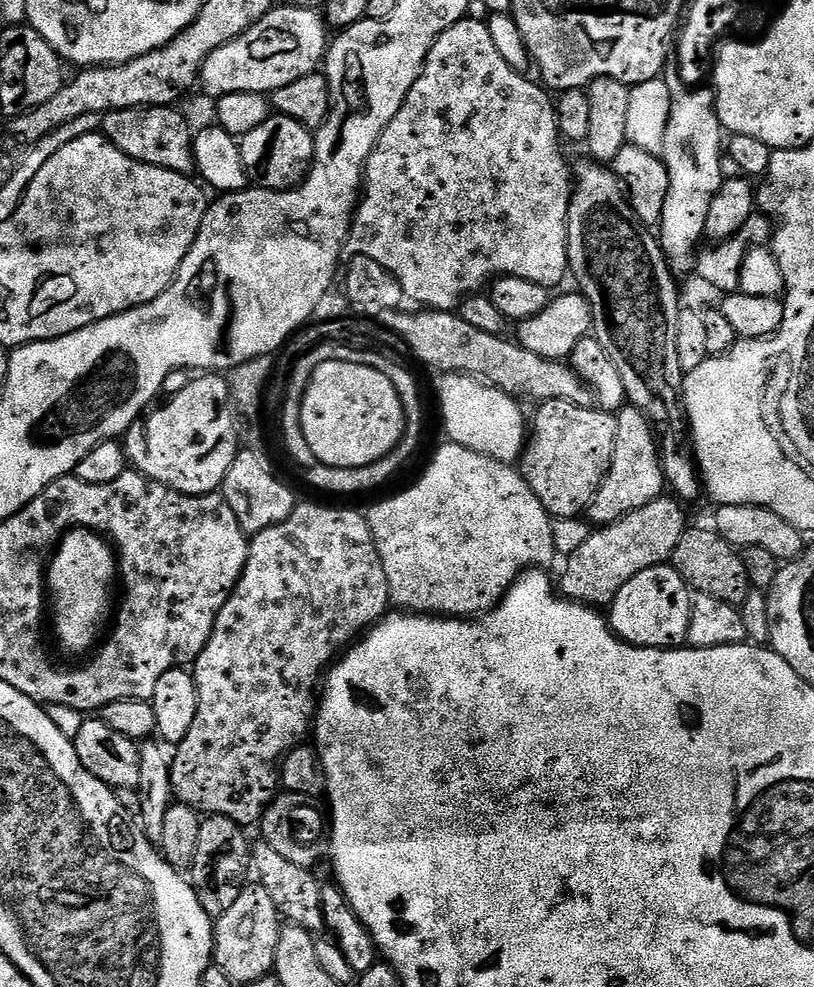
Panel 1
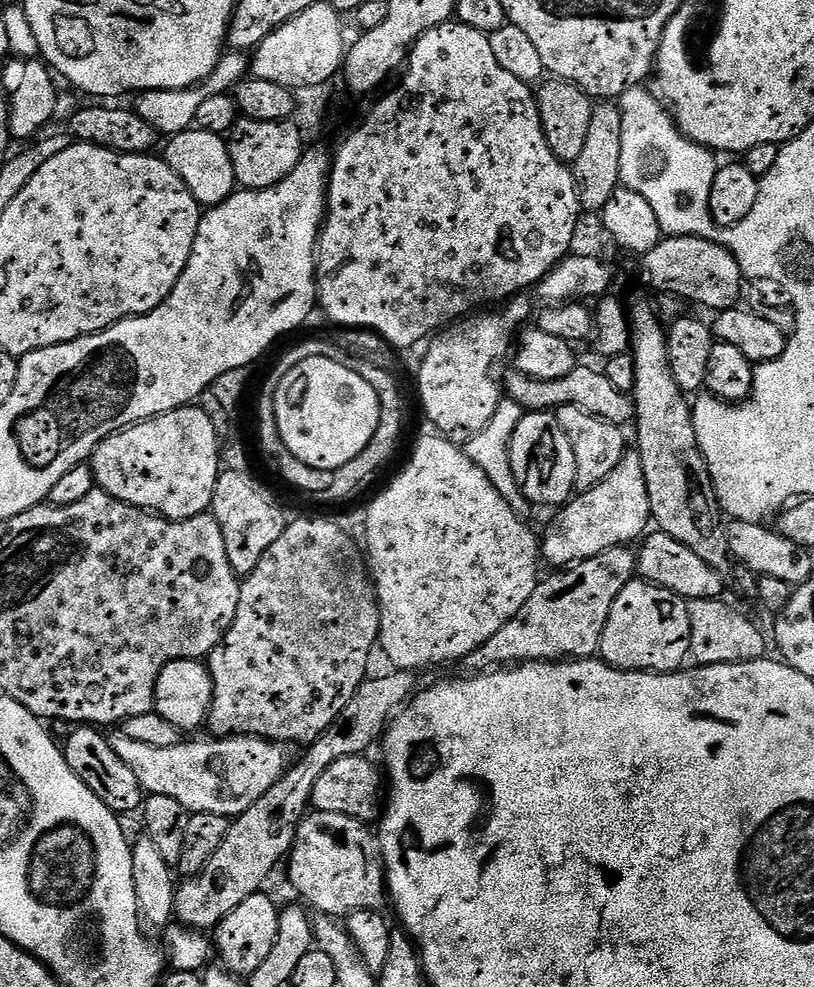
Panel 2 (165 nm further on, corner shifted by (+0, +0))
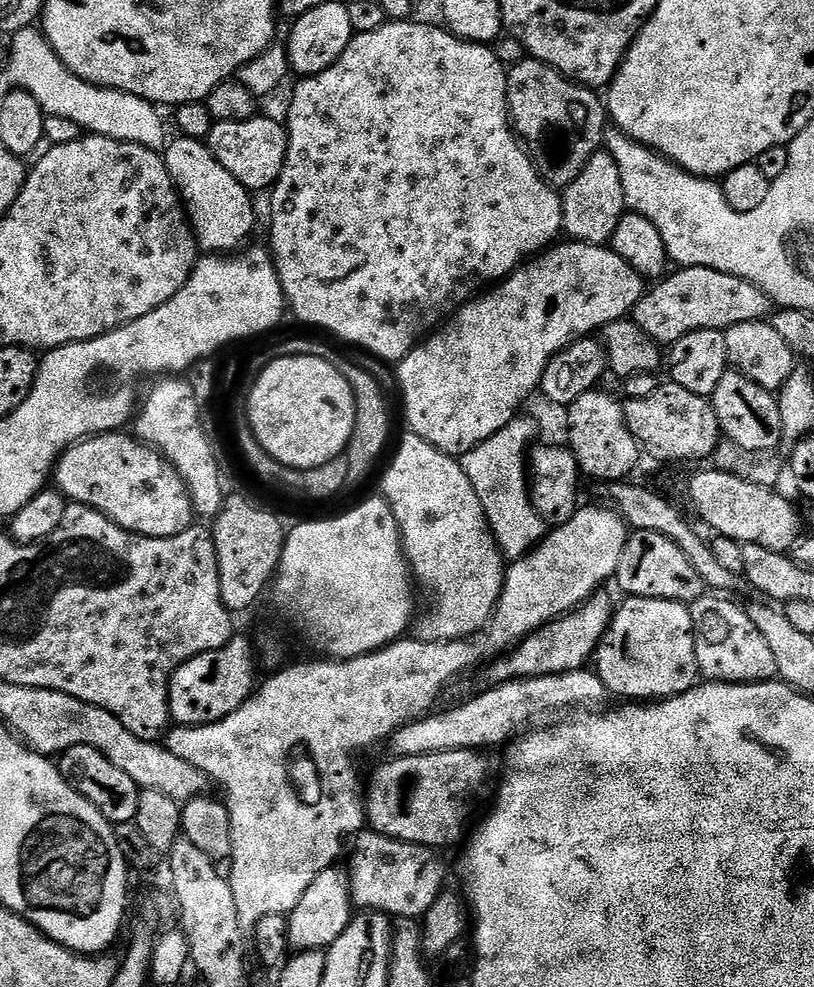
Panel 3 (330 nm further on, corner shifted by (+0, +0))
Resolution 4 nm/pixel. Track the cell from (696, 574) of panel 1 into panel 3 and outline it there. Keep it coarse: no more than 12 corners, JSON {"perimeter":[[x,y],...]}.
{"perimeter":[[633,531],[614,584],[628,598],[689,606],[706,592],[690,558]]}

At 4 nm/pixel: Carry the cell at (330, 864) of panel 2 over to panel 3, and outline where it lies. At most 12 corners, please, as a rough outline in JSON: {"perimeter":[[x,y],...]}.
{"perimeter":[[359,833],[357,909],[423,918],[445,891],[433,849]]}

